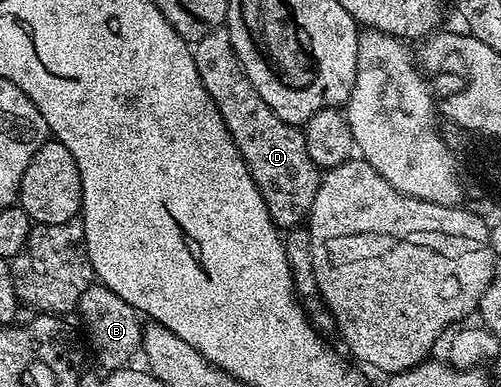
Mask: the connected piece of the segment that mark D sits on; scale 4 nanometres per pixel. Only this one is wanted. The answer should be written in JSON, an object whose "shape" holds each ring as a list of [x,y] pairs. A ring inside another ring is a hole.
{"shape":[[[218,28],[203,36],[192,47],[192,52],[195,68],[199,72],[199,80],[203,80],[203,88],[207,88],[215,108],[219,108],[219,116],[223,116],[227,124],[227,132],[231,132],[231,140],[235,140],[235,148],[239,148],[241,158],[247,164],[263,200],[267,203],[267,212],[271,220],[285,232],[300,227],[309,217],[309,209],[317,195],[317,186],[323,177],[322,171],[308,155],[304,129],[279,120],[279,116],[275,116],[275,112],[267,108],[263,96],[255,92],[255,84],[247,80],[247,72],[243,72],[235,56],[228,29]]]}

